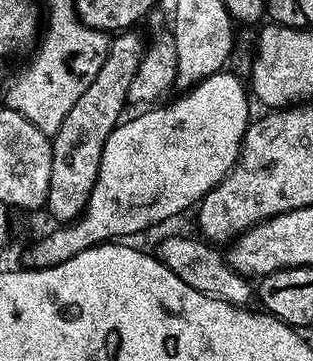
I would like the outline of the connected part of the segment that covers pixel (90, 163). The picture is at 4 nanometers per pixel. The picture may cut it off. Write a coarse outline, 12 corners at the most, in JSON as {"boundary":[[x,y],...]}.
{"boundary":[[112,35],[103,68],[51,138],[45,206],[85,211],[147,38]]}

